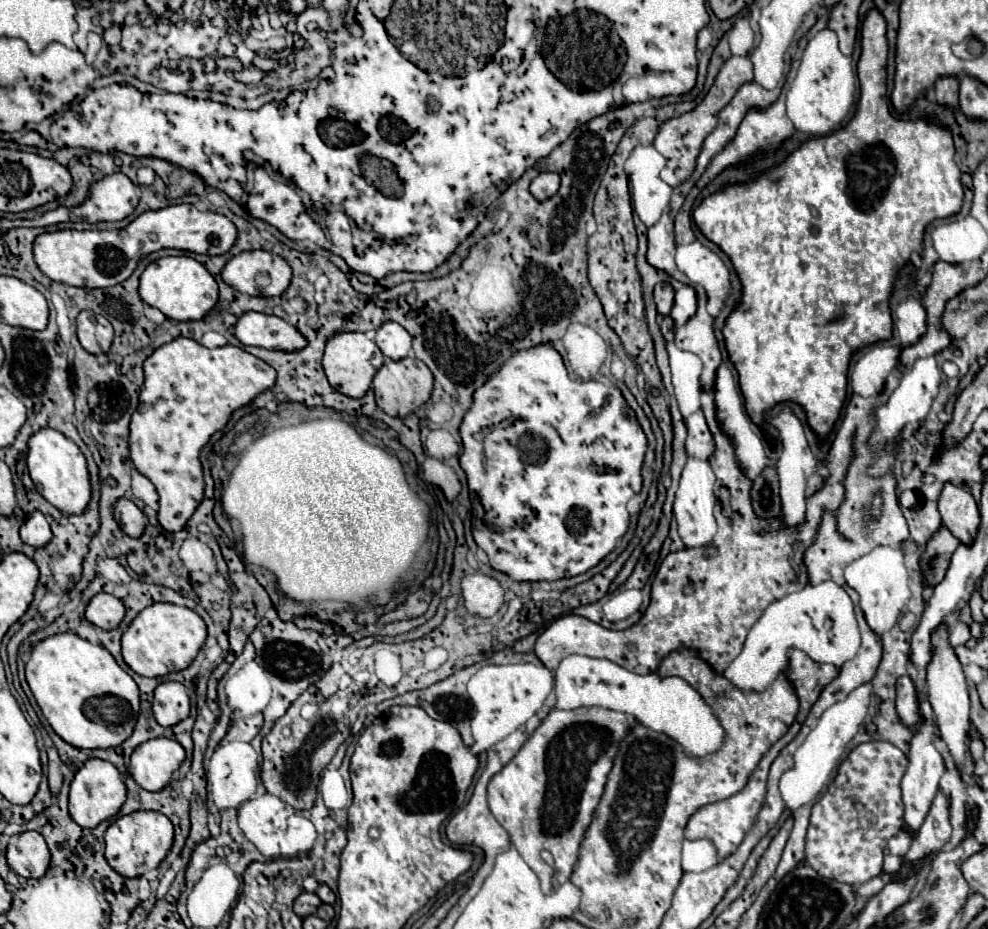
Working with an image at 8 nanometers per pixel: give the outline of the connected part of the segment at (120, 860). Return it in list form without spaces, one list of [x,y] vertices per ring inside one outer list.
[[[139,810],[117,818],[105,832],[105,858],[109,866],[125,878],[137,878],[157,868],[173,844],[171,820],[155,810]]]

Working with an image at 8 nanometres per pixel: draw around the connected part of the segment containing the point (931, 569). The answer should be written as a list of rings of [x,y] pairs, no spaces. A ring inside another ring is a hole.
[[[941,526],[933,534],[933,538],[927,542],[927,548],[919,560],[925,586],[935,588],[945,578],[945,572],[949,568],[951,556],[957,550],[957,546],[959,546],[959,540],[945,526]]]

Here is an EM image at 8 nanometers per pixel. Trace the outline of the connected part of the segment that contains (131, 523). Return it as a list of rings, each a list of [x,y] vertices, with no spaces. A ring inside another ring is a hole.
[[[121,498],[117,500],[115,504],[115,520],[117,524],[121,526],[121,530],[133,538],[141,536],[143,534],[143,528],[145,528],[145,514],[127,498]]]

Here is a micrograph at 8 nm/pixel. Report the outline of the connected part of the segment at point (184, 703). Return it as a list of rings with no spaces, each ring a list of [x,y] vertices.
[[[161,682],[153,694],[153,716],[161,726],[173,726],[189,716],[189,696],[179,682]]]

